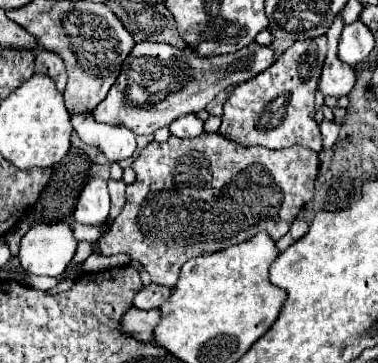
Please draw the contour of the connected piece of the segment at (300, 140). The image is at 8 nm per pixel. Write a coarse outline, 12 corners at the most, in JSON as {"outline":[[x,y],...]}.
{"outline":[[325,35],[233,89],[219,133],[269,149],[323,143],[313,97]]}

